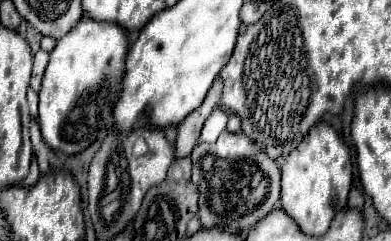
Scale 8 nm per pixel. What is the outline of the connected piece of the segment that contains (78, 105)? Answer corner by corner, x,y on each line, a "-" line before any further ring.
83,16
71,32
67,32
61,40
57,40
57,46
51,52
51,58
43,76
43,86
39,92
41,136
51,150
59,150
67,156
77,154
89,148
101,134
105,134
105,130
111,126
113,106
121,90
123,64
125,64
127,50
129,50
129,44
127,44
125,30
121,26
115,26
115,22
95,22
93,18
87,18
87,16

